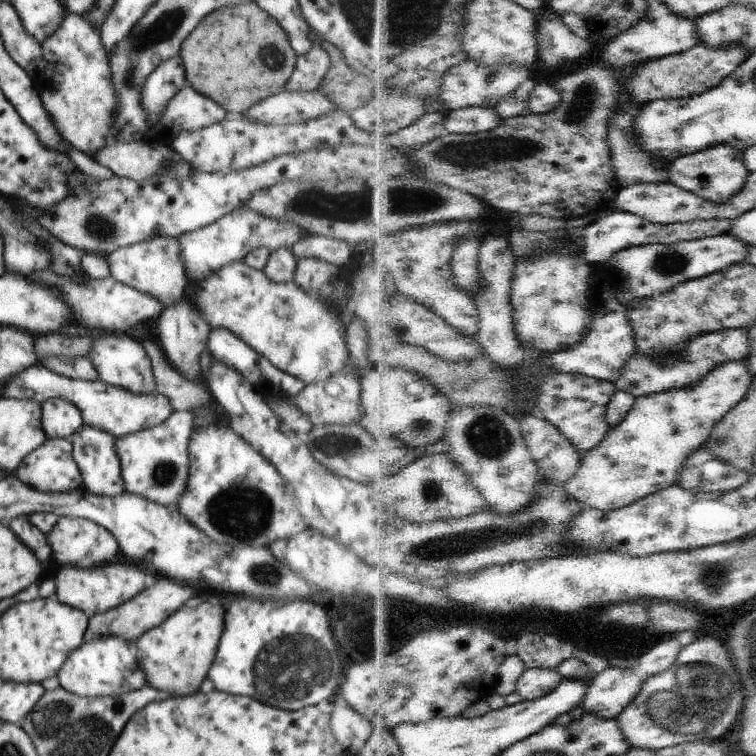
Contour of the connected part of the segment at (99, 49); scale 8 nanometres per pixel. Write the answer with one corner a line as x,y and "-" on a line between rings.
67,12
60,28
48,40
44,40
41,47
43,60
47,62
48,81
52,84
56,82
58,86
46,86
40,92
40,98
42,102
48,102
46,110
50,110
54,116
58,132
62,132
64,140
86,154
102,148
106,138
116,140
118,132
114,128
114,116
118,108
118,94
112,86
109,56
106,56
102,46
99,29
88,24
82,15

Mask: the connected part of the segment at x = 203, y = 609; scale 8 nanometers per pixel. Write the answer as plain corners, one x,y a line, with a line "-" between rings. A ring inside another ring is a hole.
204,600
204,604
194,605
194,608
186,606
179,608
171,614
160,626
152,628
137,638
134,647
139,665
146,675
148,686
156,690
172,692
172,694
194,694
198,692
200,684
208,677
212,662
214,662
217,646
224,630
224,608
220,604
210,604

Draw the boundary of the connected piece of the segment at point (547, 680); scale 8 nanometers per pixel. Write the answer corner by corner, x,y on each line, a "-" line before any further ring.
527,669
520,679
517,692
526,701
540,700
556,692
564,681
565,678
558,669

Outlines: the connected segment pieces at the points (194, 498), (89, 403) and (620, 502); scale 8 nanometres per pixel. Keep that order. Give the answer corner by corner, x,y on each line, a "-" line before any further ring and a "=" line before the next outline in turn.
225,422
193,430
188,454
186,492
174,507
210,540
232,546
269,547
276,540
292,538
308,528
278,470
=
41,364
26,368
24,372
14,376
12,380
8,380
2,388
2,397
4,399
30,399
38,403
46,402
48,399
61,398
74,404
80,410
84,425
104,430
106,434
112,434
114,438
125,437
127,434
158,426
173,413
170,400
158,392
134,394
130,390
106,384
100,379
84,381
65,377
48,370
=
734,360
716,368
704,382
698,382
692,388
638,397
626,420
622,421
620,426
610,430
602,446
584,454
582,468
572,481
565,485
566,490
578,502
584,502
588,507
614,511
632,506
650,495
678,485
682,470
686,468
690,458
707,445
717,424
745,400
753,386
754,375
750,372
747,361

